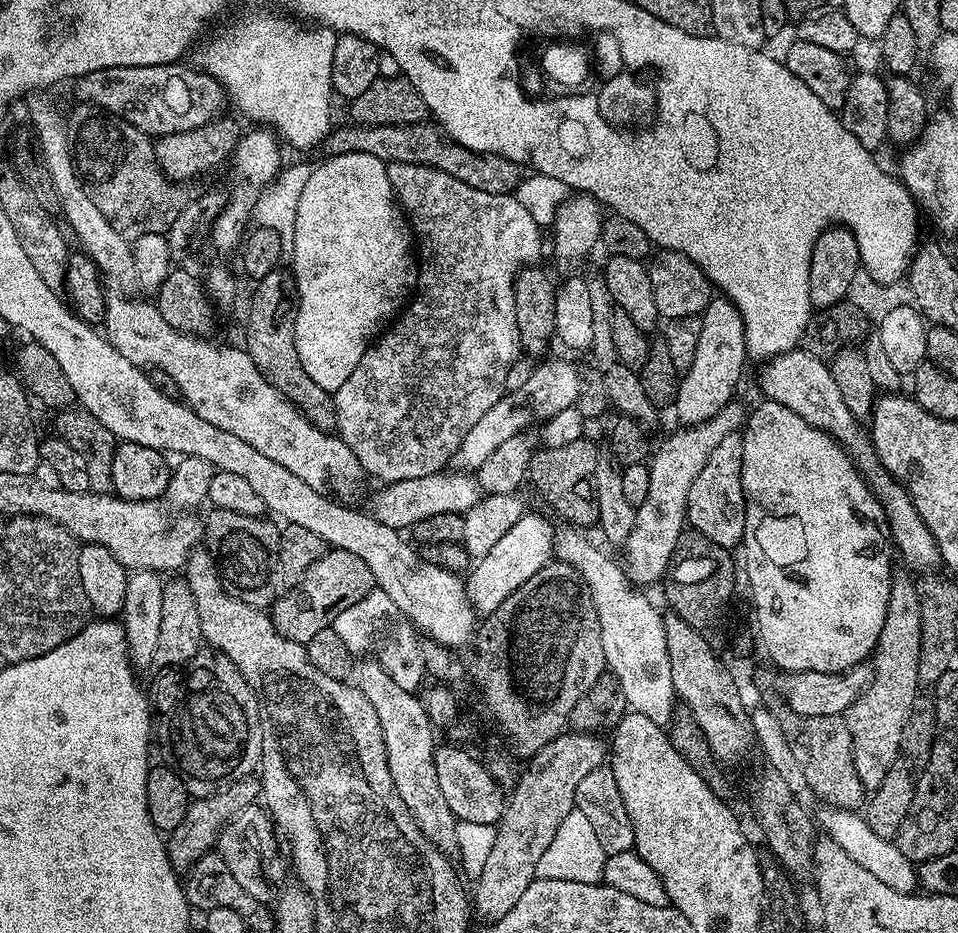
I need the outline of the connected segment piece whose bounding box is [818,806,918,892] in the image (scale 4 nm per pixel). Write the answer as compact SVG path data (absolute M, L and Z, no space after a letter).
M824 806L821 809L818 824L822 832L822 827L824 827L823 835L829 840L838 842L838 846L842 846L842 850L846 850L846 854L850 854L850 858L854 858L854 862L858 862L858 866L870 870L870 874L874 874L874 878L886 882L886 886L890 886L890 890L917 891L917 865L910 858L906 858L906 854L902 854L902 850L898 850L898 846L892 840L874 834L874 830L870 830L867 819L859 811L831 806Z

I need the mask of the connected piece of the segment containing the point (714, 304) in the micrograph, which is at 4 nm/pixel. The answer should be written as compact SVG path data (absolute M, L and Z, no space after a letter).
M723 294L713 295L708 309L700 316L702 322L702 334L698 337L698 350L694 353L694 363L690 370L683 373L680 389L676 392L674 409L680 415L679 423L687 426L690 424L701 424L706 418L714 418L718 410L722 410L727 404L733 403L736 387L740 384L740 375L744 372L744 360L749 359L748 347L746 346L746 334L742 314L732 305L731 300Z

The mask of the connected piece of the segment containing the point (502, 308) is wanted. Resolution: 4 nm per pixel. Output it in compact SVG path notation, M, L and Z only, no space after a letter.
M410 162L389 163L388 177L396 192L397 201L406 213L406 219L414 233L415 243L418 245L418 271L414 295L407 307L403 309L399 319L383 333L385 336L381 335L369 346L366 354L362 354L362 362L354 366L354 374L350 374L346 382L342 382L340 389L334 393L334 399L336 401L335 431L340 439L346 442L346 446L350 446L354 458L358 458L361 469L365 473L369 472L374 479L384 484L393 484L402 482L406 478L422 478L426 474L445 471L452 464L452 455L458 450L462 438L466 438L466 430L470 430L470 426L474 426L474 422L478 422L478 418L482 418L482 414L486 414L486 410L490 410L490 406L494 406L494 402L498 402L501 396L505 395L507 375L522 352L514 310L516 276L521 268L535 265L539 261L536 259L544 248L544 240L540 237L541 225L536 224L530 212L516 200L515 195L487 193L485 190L478 190L474 186L467 185L465 181L451 177L450 174L438 168Z

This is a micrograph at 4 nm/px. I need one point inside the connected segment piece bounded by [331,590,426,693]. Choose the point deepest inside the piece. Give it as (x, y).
(375, 626)

